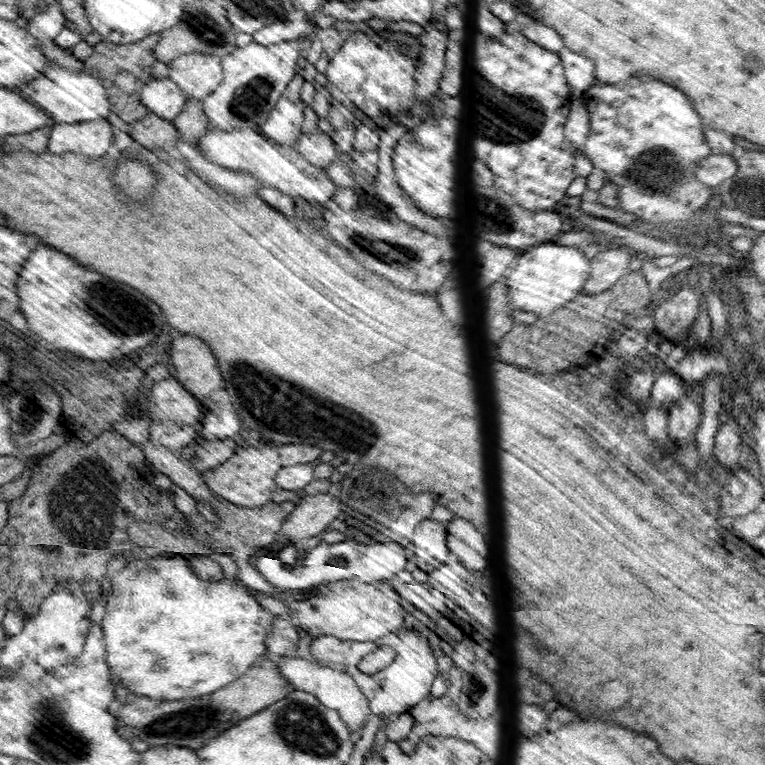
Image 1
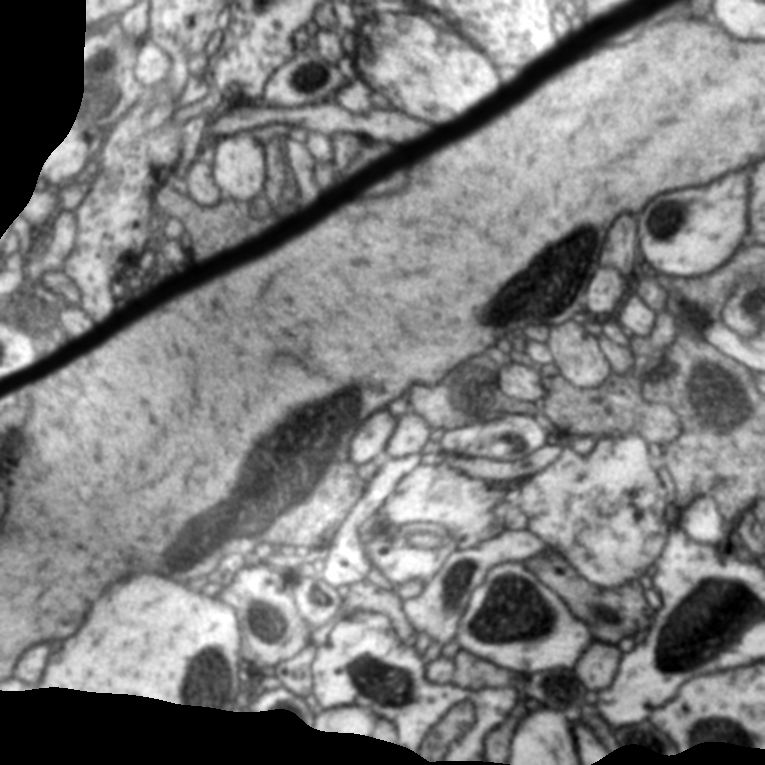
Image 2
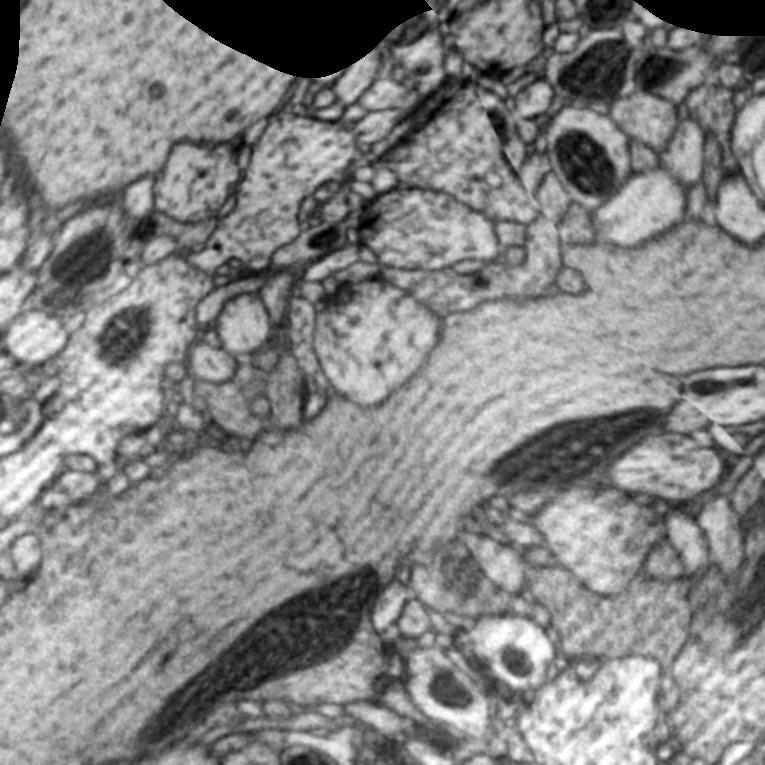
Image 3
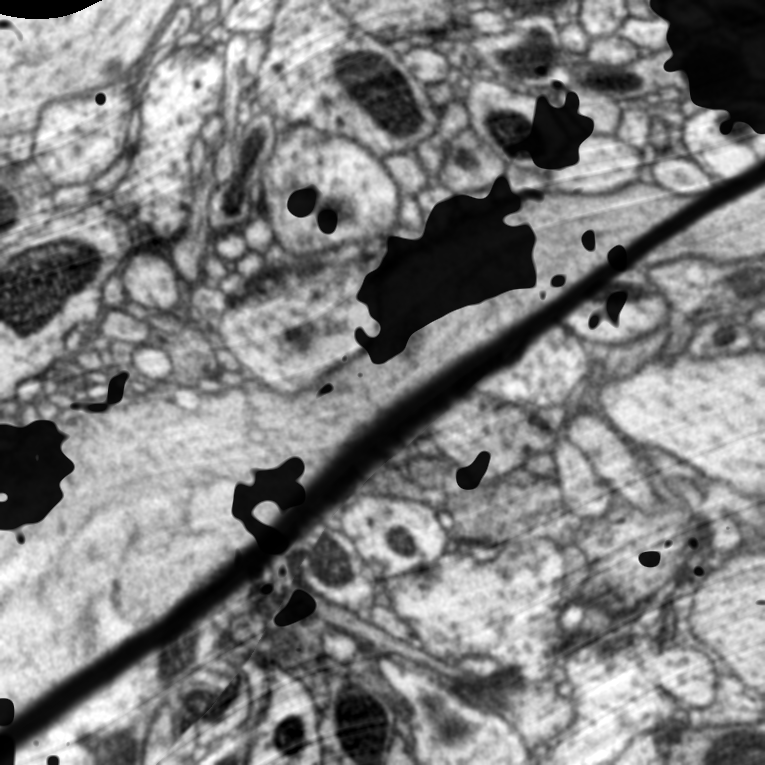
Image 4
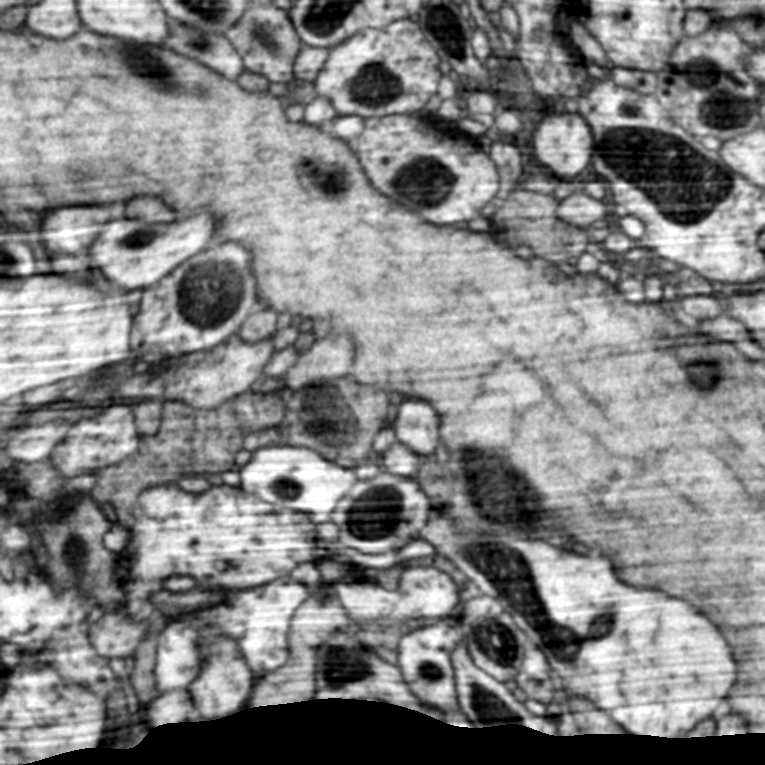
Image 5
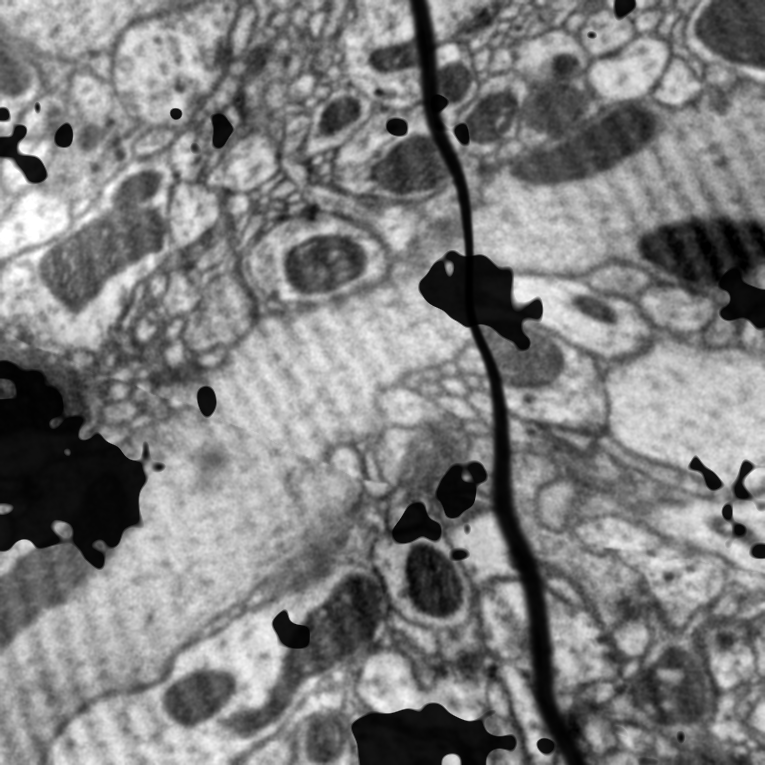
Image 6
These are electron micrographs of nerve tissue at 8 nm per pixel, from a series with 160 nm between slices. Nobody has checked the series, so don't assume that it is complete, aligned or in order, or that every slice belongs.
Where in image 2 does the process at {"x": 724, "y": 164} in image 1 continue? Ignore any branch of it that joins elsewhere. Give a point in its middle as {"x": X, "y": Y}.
{"x": 151, "y": 64}

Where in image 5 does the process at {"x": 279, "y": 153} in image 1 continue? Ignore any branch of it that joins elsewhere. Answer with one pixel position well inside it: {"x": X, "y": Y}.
{"x": 106, "y": 8}

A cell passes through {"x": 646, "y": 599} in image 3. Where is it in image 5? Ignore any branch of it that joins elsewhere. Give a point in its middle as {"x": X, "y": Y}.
{"x": 189, "y": 442}

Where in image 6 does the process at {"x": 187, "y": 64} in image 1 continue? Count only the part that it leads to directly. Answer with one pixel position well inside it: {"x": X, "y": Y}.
{"x": 603, "y": 33}

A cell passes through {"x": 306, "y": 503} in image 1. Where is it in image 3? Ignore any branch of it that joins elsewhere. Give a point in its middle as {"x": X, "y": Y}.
{"x": 504, "y": 567}

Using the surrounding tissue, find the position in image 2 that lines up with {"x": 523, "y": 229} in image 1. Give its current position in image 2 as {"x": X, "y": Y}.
{"x": 259, "y": 116}

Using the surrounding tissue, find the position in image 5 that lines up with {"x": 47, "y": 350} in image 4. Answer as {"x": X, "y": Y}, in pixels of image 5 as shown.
{"x": 661, "y": 239}

